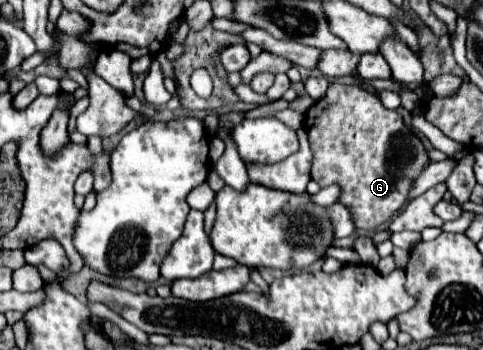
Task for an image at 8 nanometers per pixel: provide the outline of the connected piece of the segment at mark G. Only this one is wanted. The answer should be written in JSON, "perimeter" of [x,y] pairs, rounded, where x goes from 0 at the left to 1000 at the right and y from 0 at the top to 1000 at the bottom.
{"perimeter":[[[685,237],[677,271],[636,317],[631,369],[648,426],[644,506],[665,534],[677,534],[685,523],[706,529],[710,557],[702,574],[727,597],[735,643],[747,666],[772,666],[776,654],[801,643],[814,626],[814,614],[826,609],[826,597],[843,580],[859,511],[892,460],[876,403],[839,357],[834,334],[818,311],[797,311],[785,289],[785,271],[760,260],[743,237]]]}

